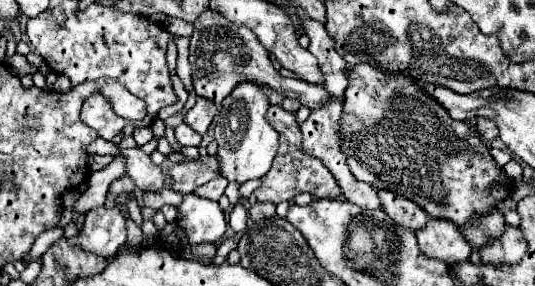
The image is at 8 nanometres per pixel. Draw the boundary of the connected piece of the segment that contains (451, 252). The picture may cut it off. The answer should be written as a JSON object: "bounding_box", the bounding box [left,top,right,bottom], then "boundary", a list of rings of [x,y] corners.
{"bounding_box":[416,220,472,266],"boundary":[[[428,220],[428,224],[416,232],[418,246],[428,258],[440,258],[454,266],[470,258],[472,246],[464,240],[462,232],[450,220]]]}

